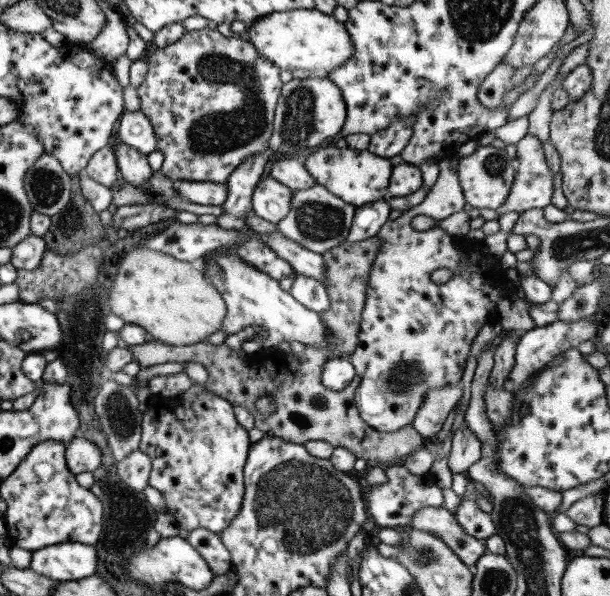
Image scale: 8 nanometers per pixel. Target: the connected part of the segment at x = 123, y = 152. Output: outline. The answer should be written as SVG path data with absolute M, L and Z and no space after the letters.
M122 141L114 147L113 153L116 158L118 174L126 182L134 186L142 185L152 175L152 170L146 162L146 155L140 154Z

